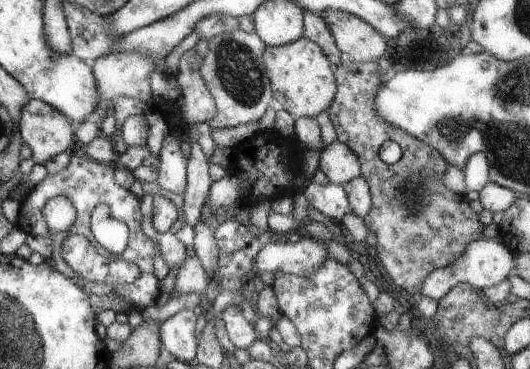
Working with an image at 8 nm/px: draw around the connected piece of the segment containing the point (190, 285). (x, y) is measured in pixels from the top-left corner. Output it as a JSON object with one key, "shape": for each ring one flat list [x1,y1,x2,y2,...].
{"shape":[[197,256,185,258,185,261,178,269,174,287,175,293,171,293,171,297,189,293,196,293,200,297,205,294,211,294,211,277,207,274]]}

